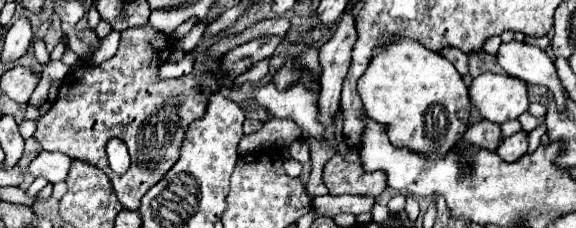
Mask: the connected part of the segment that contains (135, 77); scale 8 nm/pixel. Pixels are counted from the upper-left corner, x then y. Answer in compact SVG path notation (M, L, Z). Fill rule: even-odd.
M148 24L142 28L124 30L114 58L102 62L100 66L86 64L80 70L68 72L68 76L64 78L64 82L58 90L56 102L52 104L48 114L44 114L38 120L38 128L34 132L34 138L42 144L44 150L58 151L70 158L84 158L84 160L92 162L94 166L102 168L104 174L110 178L120 204L126 210L138 210L142 196L176 164L178 150L184 140L184 130L188 128L188 124L192 120L196 120L196 116L200 118L206 110L208 100L200 94L200 90L208 92L208 90L218 90L218 86L220 86L220 78L214 76L212 70L208 70L208 68L196 68L188 76L182 76L176 80L158 80L158 68L160 68L160 64L164 64L168 60L170 52L172 52L172 46L170 46L168 34L154 32ZM114 136L120 136L126 142L130 158L132 158L128 172L122 176L118 176L110 170L106 152L104 152L106 142Z

